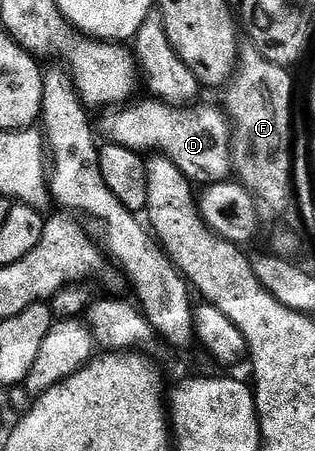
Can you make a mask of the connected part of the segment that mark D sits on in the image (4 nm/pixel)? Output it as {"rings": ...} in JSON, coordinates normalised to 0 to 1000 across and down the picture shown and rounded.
{"rings":[[[495,220],[457,222],[425,222],[394,237],[337,239],[324,248],[333,253],[305,262],[305,293],[321,304],[333,302],[330,310],[343,319],[403,326],[451,344],[502,335],[514,346],[543,353],[556,370],[568,370],[568,379],[581,379],[581,388],[616,406],[702,406],[724,395],[714,390],[740,384],[733,279],[698,239],[552,242]]]}

